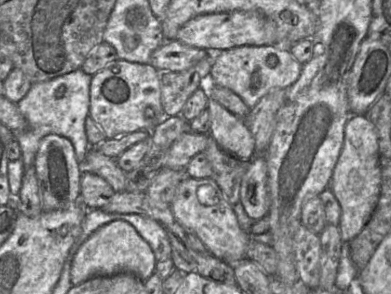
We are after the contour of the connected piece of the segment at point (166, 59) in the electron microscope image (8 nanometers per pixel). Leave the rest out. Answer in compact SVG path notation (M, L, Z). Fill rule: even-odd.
M177 40L166 41L151 55L149 64L159 72L184 71L209 56L209 52L187 46Z

